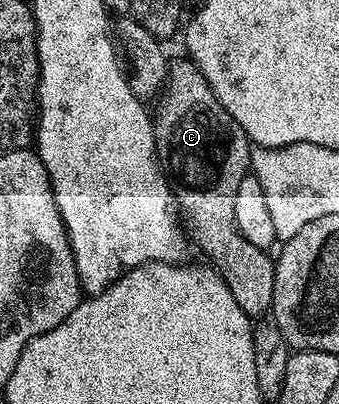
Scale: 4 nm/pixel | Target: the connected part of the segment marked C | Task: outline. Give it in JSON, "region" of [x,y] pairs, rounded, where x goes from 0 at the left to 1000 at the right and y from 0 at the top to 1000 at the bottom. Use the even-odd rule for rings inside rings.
{"region":[[[560,146],[507,149],[493,173],[493,208],[463,243],[451,270],[451,307],[457,314],[457,381],[469,386],[469,406],[516,483],[516,505],[534,530],[534,554],[549,574],[555,599],[575,606],[614,636],[619,663],[631,666],[661,700],[687,720],[687,740],[699,740],[699,760],[723,770],[732,785],[761,785],[796,777],[805,750],[805,691],[811,688],[811,651],[802,629],[785,616],[746,611],[699,572],[699,540],[687,532],[687,510],[699,495],[699,463],[711,463],[711,443],[735,436],[740,418],[743,356],[729,347],[723,324],[652,265],[640,235],[617,215],[617,205],[593,176]]]}

